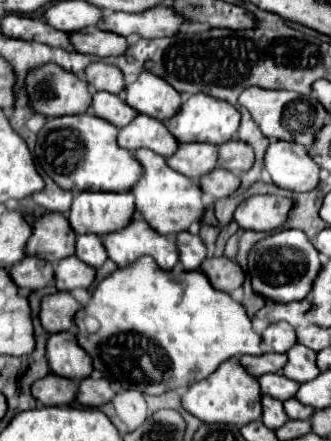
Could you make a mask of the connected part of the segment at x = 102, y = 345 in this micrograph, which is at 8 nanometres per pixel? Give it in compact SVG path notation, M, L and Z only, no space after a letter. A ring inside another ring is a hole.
M142 256L134 264L118 268L98 282L88 304L74 314L74 324L78 326L78 344L92 356L94 370L106 380L142 394L164 394L210 376L228 358L262 354L260 336L254 332L242 304L230 298L230 294L212 288L204 272L192 270L176 274L174 270L162 270L150 256ZM90 316L98 322L96 332L90 332L86 324Z

